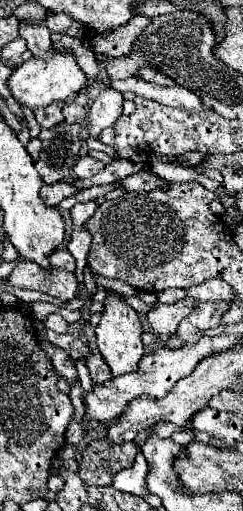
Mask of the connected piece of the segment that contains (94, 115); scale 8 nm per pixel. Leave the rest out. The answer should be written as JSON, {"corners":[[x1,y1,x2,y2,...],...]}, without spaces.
{"corners":[[106,87,104,91,98,93,86,117,86,131,92,139,100,139,100,133,108,125,114,125,114,121,122,115,122,103,124,103,122,93,118,93,112,87]]}

